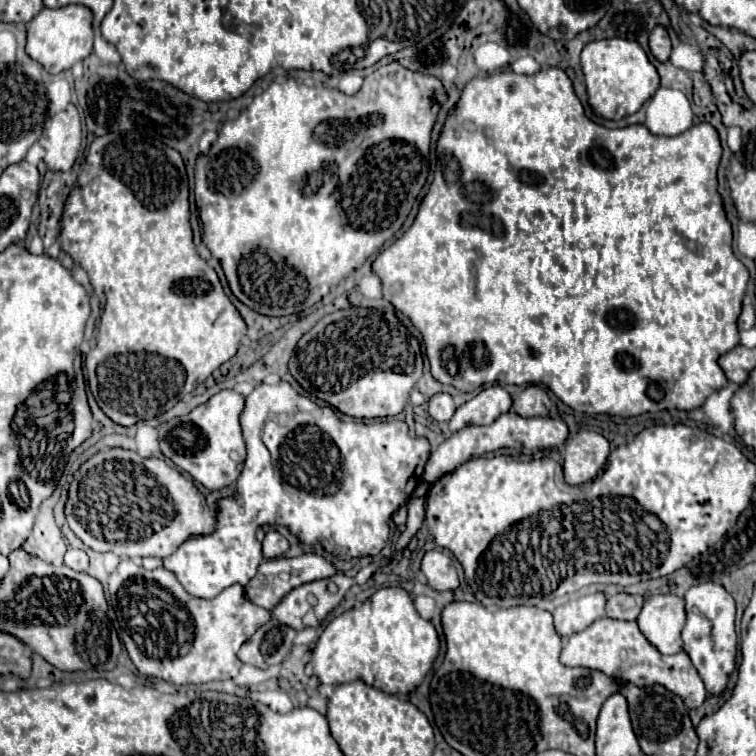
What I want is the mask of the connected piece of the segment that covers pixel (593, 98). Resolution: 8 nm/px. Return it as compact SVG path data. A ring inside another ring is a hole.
M611 38L589 42L581 52L581 68L585 74L589 104L607 120L621 120L627 114L635 114L659 88L657 68L635 40Z

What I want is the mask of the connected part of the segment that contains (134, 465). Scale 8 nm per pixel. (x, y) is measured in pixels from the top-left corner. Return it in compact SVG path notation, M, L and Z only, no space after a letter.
M125 448L99 450L79 466L69 484L65 520L91 550L129 558L165 558L189 536L215 528L213 512L191 480L159 458L141 458Z

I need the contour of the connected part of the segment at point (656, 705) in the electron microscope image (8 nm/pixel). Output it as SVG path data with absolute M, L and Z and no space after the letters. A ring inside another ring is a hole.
M629 682L623 684L623 688L619 686L619 692L627 698L629 712L631 712L631 724L639 738L655 740L657 746L669 744L669 740L681 740L681 744L693 744L693 740L697 740L695 728L687 716L689 714L687 706L683 704L683 700L677 694L669 692L667 688L663 688L659 684L653 684L649 688L639 688Z

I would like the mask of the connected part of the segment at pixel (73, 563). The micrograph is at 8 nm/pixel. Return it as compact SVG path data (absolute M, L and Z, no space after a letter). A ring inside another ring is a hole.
M71 548L71 550L67 550L67 554L65 554L65 564L67 564L69 568L77 570L77 572L85 572L87 566L89 566L89 558L87 558L87 554L85 554L83 550Z

